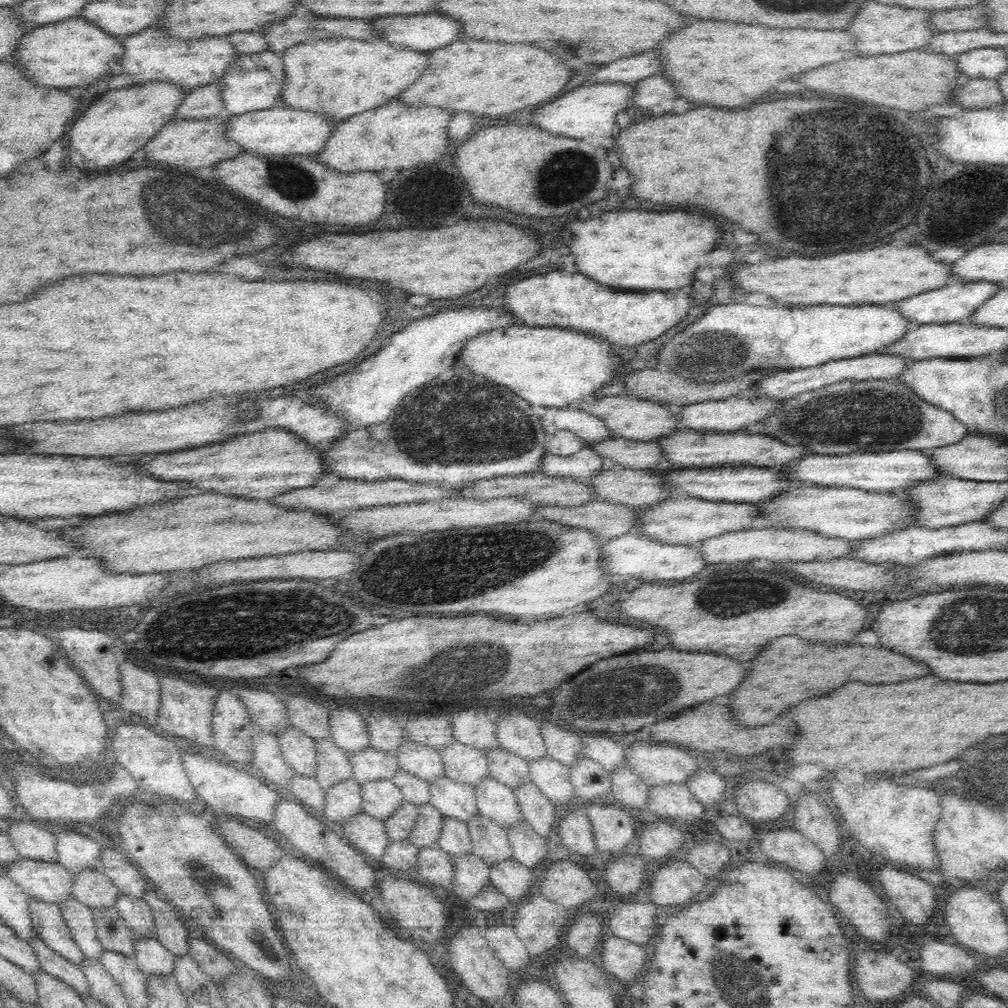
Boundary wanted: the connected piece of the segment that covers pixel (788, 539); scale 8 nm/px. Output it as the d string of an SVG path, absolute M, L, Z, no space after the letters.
M759 527L752 530L728 532L722 536L708 538L696 544L706 564L722 566L738 562L758 562L774 564L780 562L830 562L836 558L849 558L856 541L850 539L828 537L824 534L806 529L779 529L776 527Z

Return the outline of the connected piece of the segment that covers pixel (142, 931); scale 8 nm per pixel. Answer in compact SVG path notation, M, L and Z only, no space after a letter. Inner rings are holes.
M120 893L114 905L133 937L156 937L151 909L142 897Z

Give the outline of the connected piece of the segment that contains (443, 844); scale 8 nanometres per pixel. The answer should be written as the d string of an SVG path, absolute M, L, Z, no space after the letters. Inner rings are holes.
M444 817L437 847L451 857L472 854L472 841L470 841L467 823L460 819Z

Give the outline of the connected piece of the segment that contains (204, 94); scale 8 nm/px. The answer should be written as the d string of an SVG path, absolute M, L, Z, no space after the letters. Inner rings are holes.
M214 82L189 91L176 108L173 120L203 119L223 113L222 87Z

